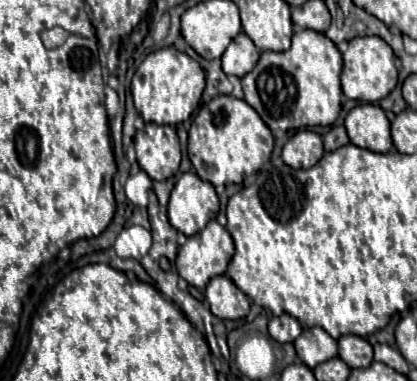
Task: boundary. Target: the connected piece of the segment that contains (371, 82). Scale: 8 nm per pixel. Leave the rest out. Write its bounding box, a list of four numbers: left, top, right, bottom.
[342,36,398,102]

